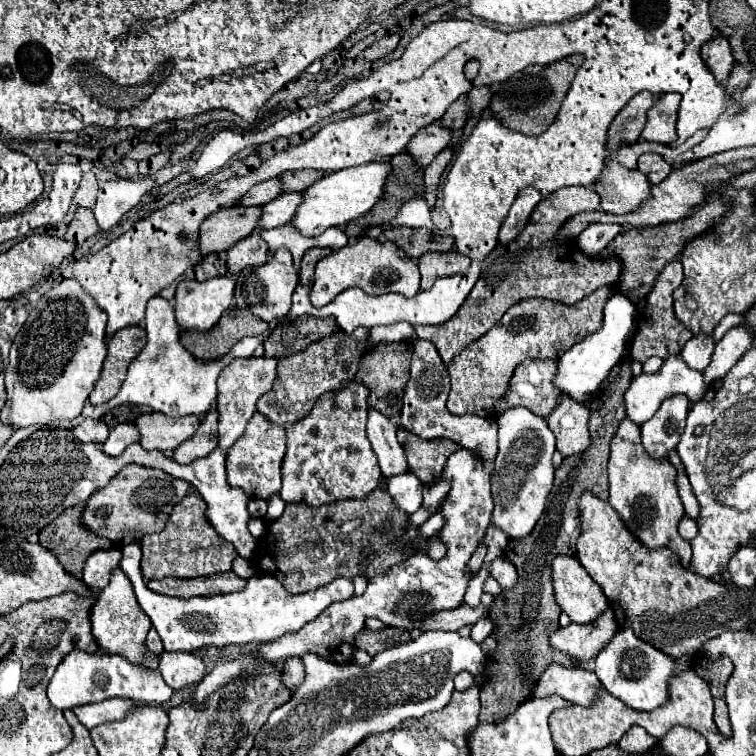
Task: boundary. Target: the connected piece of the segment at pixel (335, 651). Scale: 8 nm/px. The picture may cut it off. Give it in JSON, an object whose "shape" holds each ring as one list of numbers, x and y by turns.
{"shape":[[469,448,455,450,441,472,443,480,451,482,451,490,445,496,445,502,441,506,441,514,445,518,445,526,437,532,437,538,447,546,447,556,443,560,431,560,425,550,417,550,411,554,405,562,395,564,393,568,385,570,379,576,373,576,367,590,361,596,353,596,349,600,331,604,317,620,309,622,305,628,285,634,269,644,259,644,255,650,241,654,233,660,219,660,209,672,201,684,193,690,191,702,203,704,217,688,229,684,231,680,239,678,241,674,253,674,257,670,257,664,277,664,279,660,285,660,287,656,303,656,305,652,315,652,317,656,325,660,333,660,337,664,351,662,353,658,353,638,355,634,365,626,365,618,373,616,379,618,385,626,397,626,407,632,419,630,423,620,427,616,433,616,441,610,459,608,465,600,465,592,469,582,475,578,473,572,467,570,467,562,473,556,475,548,485,538,485,530,491,524,491,512,493,512,493,494,491,494,491,474,485,468,485,462]]}

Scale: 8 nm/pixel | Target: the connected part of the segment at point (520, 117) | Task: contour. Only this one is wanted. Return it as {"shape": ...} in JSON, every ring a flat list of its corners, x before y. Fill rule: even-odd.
{"shape":[[573,54,569,58,553,62,549,66,529,66,523,72,519,72,521,76,513,76,513,78,497,84,501,88,495,88,493,100,489,102,487,110,503,126,509,126,509,130,517,130,517,132,521,132,525,136,543,134,545,128,549,124,553,124,553,120,555,120,557,112,559,112,561,100,565,98,565,94,567,94,567,90,571,86,571,80,573,80,573,76,575,76,575,72,577,72,577,68,581,64,583,64,583,56],[513,100,519,100,519,102,513,102]]}

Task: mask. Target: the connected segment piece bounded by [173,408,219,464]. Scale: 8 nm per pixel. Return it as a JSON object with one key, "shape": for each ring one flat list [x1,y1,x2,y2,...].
{"shape":[[211,408,211,412,207,416,203,416,201,426,197,428,197,432,185,440,181,446,177,446,173,458,181,464,191,464,197,458,207,456,209,452,213,452,213,448,217,448,219,436,217,436,217,410]]}

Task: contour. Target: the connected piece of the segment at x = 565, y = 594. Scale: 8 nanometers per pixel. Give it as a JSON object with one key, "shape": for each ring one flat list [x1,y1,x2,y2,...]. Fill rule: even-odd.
{"shape":[[557,556,553,560,553,586,557,602,571,622,589,624,609,608,599,584,589,578,575,556]]}

